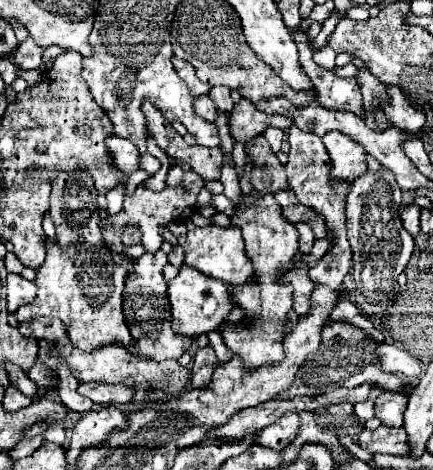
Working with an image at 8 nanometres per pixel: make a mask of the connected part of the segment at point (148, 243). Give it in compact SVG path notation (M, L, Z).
M191 169L189 173L185 173L183 177L183 183L179 187L172 188L167 187L160 192L145 193L145 189L139 185L135 195L133 197L125 197L125 205L123 205L123 211L109 217L109 219L103 219L101 221L101 233L103 233L103 239L107 241L107 245L111 247L111 251L115 253L121 253L121 235L123 231L129 227L129 225L137 225L137 229L141 231L141 245L145 247L147 253L157 253L161 249L161 235L159 231L163 227L167 227L169 221L185 221L189 219L193 213L195 213L195 207L197 207L197 195L199 191L203 189L205 181Z

